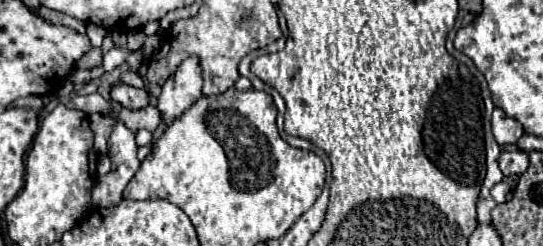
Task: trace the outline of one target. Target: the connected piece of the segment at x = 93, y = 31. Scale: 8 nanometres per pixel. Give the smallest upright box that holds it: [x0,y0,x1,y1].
[86,23,106,47]

